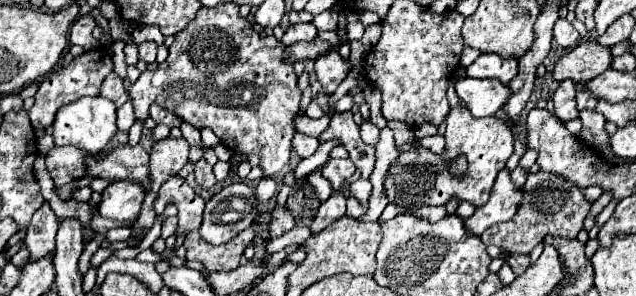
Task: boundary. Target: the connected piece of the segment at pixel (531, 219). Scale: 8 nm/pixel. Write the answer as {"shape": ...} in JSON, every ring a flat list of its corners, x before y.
{"shape":[[536,172,528,174,528,180,524,184,524,198,516,212,516,216,504,224,494,224,490,230,486,230,480,238,484,244,494,244,510,254,530,254,532,248,546,236,564,236,564,238,576,238,582,230,584,218,590,212,592,202,588,202,582,194,582,188,558,174,550,172]]}

